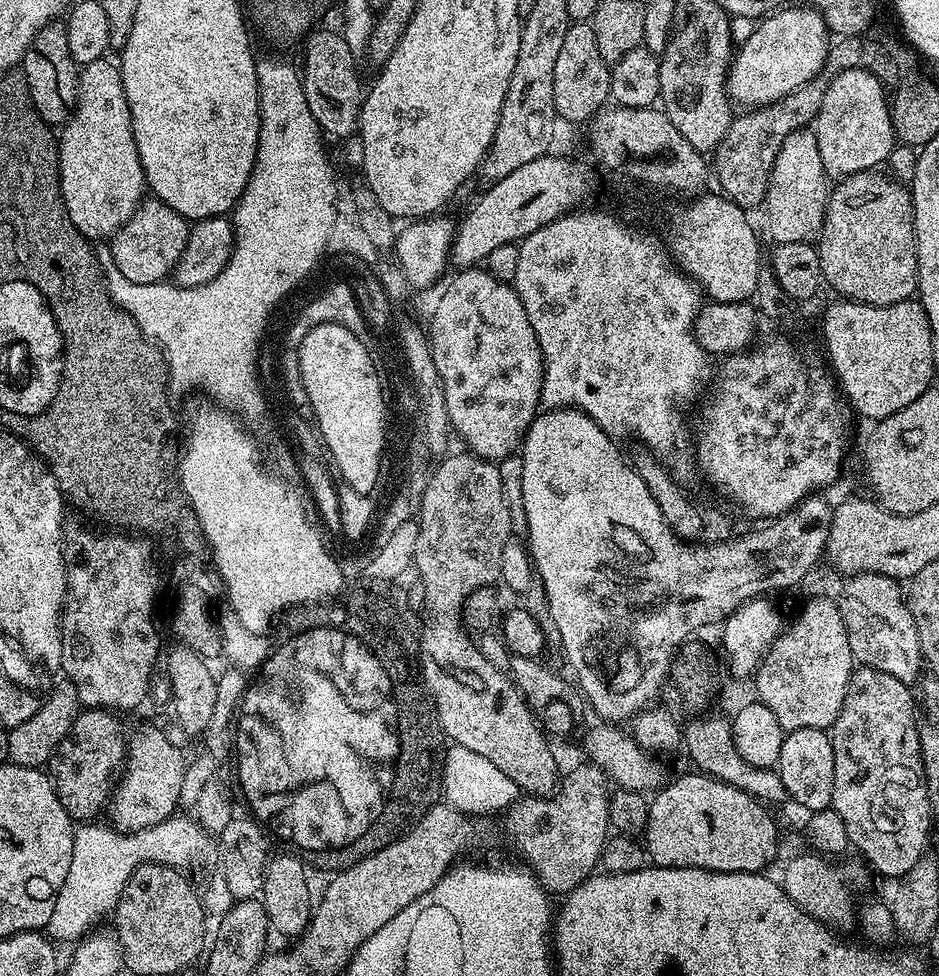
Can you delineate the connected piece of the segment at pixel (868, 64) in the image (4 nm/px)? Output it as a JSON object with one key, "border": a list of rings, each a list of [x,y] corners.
{"border":[[[871,35],[862,36],[842,36],[831,41],[828,53],[826,54],[826,63],[824,68],[810,82],[798,86],[790,94],[786,94],[780,100],[775,100],[772,104],[766,104],[757,107],[755,110],[748,110],[745,116],[737,115],[732,121],[732,129],[722,138],[722,142],[714,149],[710,156],[710,168],[720,179],[719,191],[728,199],[734,201],[739,208],[745,210],[758,209],[765,203],[767,198],[767,186],[770,182],[771,167],[774,166],[774,160],[778,158],[779,151],[782,150],[782,144],[792,131],[807,129],[815,121],[818,110],[822,106],[822,98],[826,94],[829,84],[835,80],[838,74],[842,74],[851,68],[861,68],[870,74],[874,74],[876,79],[885,86],[892,86],[897,83],[896,64],[892,61],[892,56],[876,40],[871,40]]]}

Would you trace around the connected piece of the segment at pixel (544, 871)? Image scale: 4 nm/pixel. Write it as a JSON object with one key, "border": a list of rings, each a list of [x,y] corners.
{"border":[[[591,762],[580,764],[551,796],[525,795],[507,809],[502,828],[512,839],[519,859],[536,875],[544,891],[567,894],[597,871],[604,843],[610,835],[608,800],[610,780]]]}

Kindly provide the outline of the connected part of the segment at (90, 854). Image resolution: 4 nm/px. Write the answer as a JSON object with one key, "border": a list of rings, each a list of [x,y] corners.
{"border":[[[173,814],[158,822],[158,826],[137,832],[121,832],[111,826],[103,828],[100,822],[81,823],[75,829],[70,871],[66,873],[66,882],[62,882],[62,890],[58,890],[58,902],[54,902],[54,914],[50,914],[47,935],[56,942],[83,940],[107,912],[108,915],[115,913],[122,890],[139,864],[165,864],[188,870],[195,860],[202,859],[208,848],[209,833],[191,815],[180,815]]]}

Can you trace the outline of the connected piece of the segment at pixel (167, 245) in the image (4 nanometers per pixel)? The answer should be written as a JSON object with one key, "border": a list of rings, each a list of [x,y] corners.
{"border":[[[145,199],[136,207],[135,214],[111,237],[112,264],[117,274],[129,280],[132,286],[153,286],[163,276],[171,277],[176,263],[182,258],[182,250],[186,250],[189,227],[189,221],[161,200]]]}

